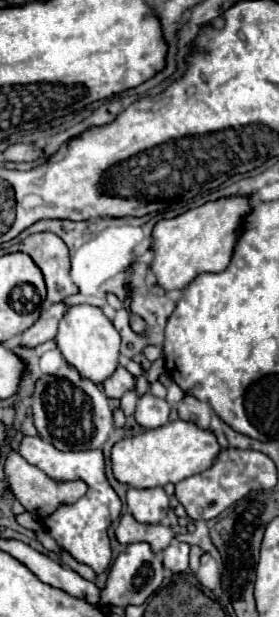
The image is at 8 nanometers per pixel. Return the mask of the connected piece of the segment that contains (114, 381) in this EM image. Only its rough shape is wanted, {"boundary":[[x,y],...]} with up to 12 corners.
{"boundary":[[123,365],[103,383],[109,399],[133,389],[133,375]]}

